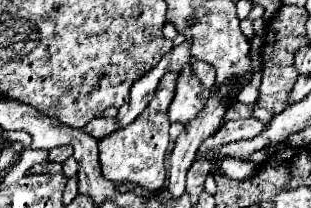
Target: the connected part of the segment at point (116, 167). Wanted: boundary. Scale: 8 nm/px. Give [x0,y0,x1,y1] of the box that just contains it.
[98,73,178,191]

